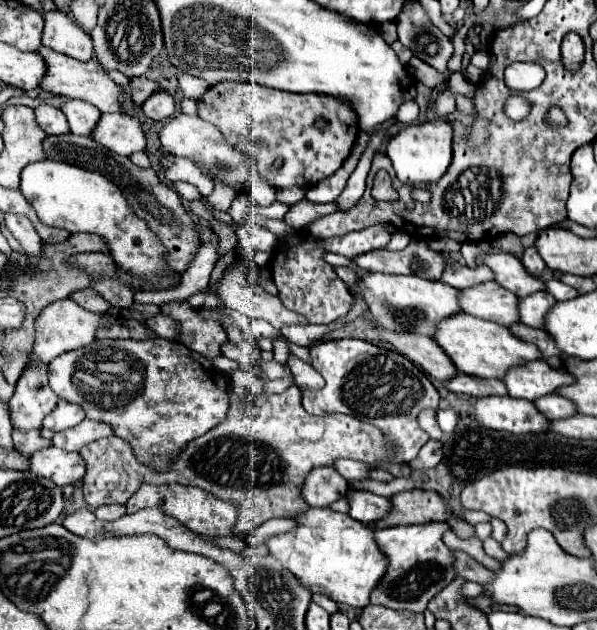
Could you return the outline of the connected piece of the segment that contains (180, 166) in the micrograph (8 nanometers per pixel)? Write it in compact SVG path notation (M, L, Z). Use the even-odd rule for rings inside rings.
M176 159L174 165L170 169L166 169L166 179L170 183L174 183L174 181L190 183L200 191L202 197L208 197L214 191L214 185L210 185L208 177L204 177L200 173L200 169L194 167L194 163L190 163L188 159Z

